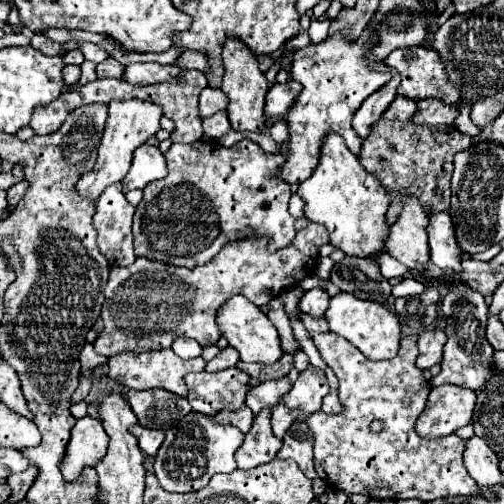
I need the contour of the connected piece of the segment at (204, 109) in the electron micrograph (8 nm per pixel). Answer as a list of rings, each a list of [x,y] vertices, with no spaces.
[[[207,86],[201,92],[201,96],[199,96],[199,112],[201,112],[203,118],[213,116],[213,114],[225,110],[227,104],[229,104],[229,98],[221,90],[217,90],[217,88],[209,88]]]

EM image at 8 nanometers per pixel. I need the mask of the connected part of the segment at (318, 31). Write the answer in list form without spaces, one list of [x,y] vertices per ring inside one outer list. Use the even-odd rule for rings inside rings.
[[[313,20],[311,22],[311,26],[309,26],[309,40],[311,40],[311,44],[323,42],[327,38],[329,24],[331,24],[331,20]]]

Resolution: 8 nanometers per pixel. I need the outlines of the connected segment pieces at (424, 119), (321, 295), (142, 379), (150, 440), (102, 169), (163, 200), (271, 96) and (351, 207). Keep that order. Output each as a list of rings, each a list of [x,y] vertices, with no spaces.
[[[425,98],[417,102],[417,112],[413,114],[411,122],[415,126],[423,126],[423,124],[439,126],[439,124],[453,124],[457,116],[459,116],[457,106],[447,106],[437,98]]]
[[[313,288],[313,290],[305,292],[301,302],[299,302],[301,312],[305,312],[305,314],[309,314],[313,318],[323,316],[327,306],[329,306],[329,294],[325,290],[319,290],[319,288]]]
[[[157,350],[157,352],[143,352],[143,354],[117,354],[113,358],[109,358],[107,366],[109,366],[109,376],[125,386],[125,388],[133,388],[133,390],[147,390],[147,388],[163,388],[169,390],[177,396],[187,396],[187,386],[185,386],[185,374],[189,372],[201,372],[205,368],[205,360],[203,358],[193,358],[193,360],[183,360],[177,354],[173,354],[173,350]]]
[[[133,426],[131,428],[131,434],[139,440],[139,448],[143,450],[143,454],[147,456],[155,456],[163,438],[165,438],[165,432],[163,430],[147,430],[143,426]]]
[[[117,100],[109,104],[109,118],[101,136],[101,144],[99,144],[99,156],[95,162],[95,168],[81,176],[77,180],[75,190],[81,192],[85,198],[89,198],[93,204],[97,202],[99,194],[115,182],[121,182],[123,176],[127,174],[131,160],[133,160],[133,152],[137,150],[137,146],[145,144],[151,136],[155,136],[159,132],[159,120],[163,116],[161,106],[155,106],[151,102],[143,102],[143,100]]]
[[[243,138],[233,148],[223,148],[215,142],[193,142],[173,144],[165,154],[169,174],[163,180],[151,182],[143,190],[143,200],[137,206],[133,218],[135,254],[149,260],[159,260],[173,266],[195,268],[207,264],[227,242],[243,240],[249,236],[267,236],[269,250],[275,252],[289,246],[295,238],[295,218],[287,210],[291,190],[277,178],[279,168],[285,164],[283,154],[267,154],[249,138]]]
[[[289,80],[287,84],[275,84],[267,92],[267,104],[265,104],[265,114],[267,116],[283,116],[285,110],[293,104],[297,94],[301,92],[301,84],[295,80]]]
[[[331,132],[325,138],[319,164],[313,176],[299,184],[297,194],[305,202],[305,216],[329,230],[331,246],[343,250],[347,256],[359,258],[377,258],[381,252],[385,252],[385,238],[389,236],[389,226],[385,222],[389,194],[381,186],[381,180],[377,176],[371,176],[359,164],[359,158],[349,152],[341,136]]]

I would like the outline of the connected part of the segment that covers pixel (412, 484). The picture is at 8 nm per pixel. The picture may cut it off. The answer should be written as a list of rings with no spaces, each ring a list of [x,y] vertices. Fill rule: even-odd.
[[[333,332],[315,334],[313,342],[339,380],[339,402],[343,404],[339,414],[317,410],[307,418],[315,442],[315,472],[327,486],[339,488],[347,496],[365,494],[395,502],[405,498],[431,502],[447,496],[477,496],[477,484],[473,484],[463,464],[465,440],[457,434],[437,440],[423,440],[415,434],[415,422],[425,410],[431,386],[415,366],[417,344],[413,338],[403,338],[397,356],[383,362],[363,358],[351,342]],[[373,416],[383,422],[379,432],[369,430]]]

